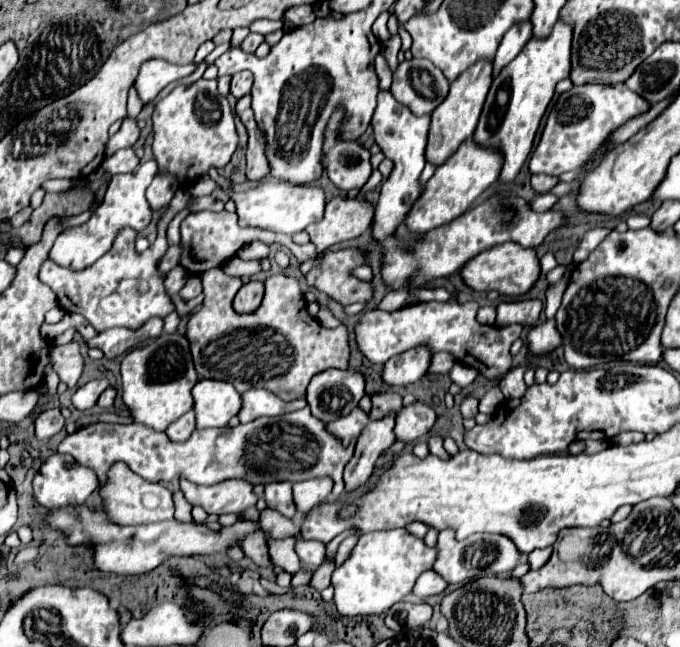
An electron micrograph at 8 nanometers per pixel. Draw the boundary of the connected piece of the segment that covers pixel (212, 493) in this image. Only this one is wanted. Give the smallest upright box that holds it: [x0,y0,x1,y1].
[181,478,257,514]

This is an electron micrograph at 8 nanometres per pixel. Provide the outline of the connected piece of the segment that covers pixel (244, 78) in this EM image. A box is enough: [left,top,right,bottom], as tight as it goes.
[231,72,253,98]

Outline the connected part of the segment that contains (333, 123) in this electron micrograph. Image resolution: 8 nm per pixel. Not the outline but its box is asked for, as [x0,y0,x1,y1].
[323,108,371,190]

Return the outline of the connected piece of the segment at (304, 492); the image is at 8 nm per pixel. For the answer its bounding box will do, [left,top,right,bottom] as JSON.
[293,478,333,514]

